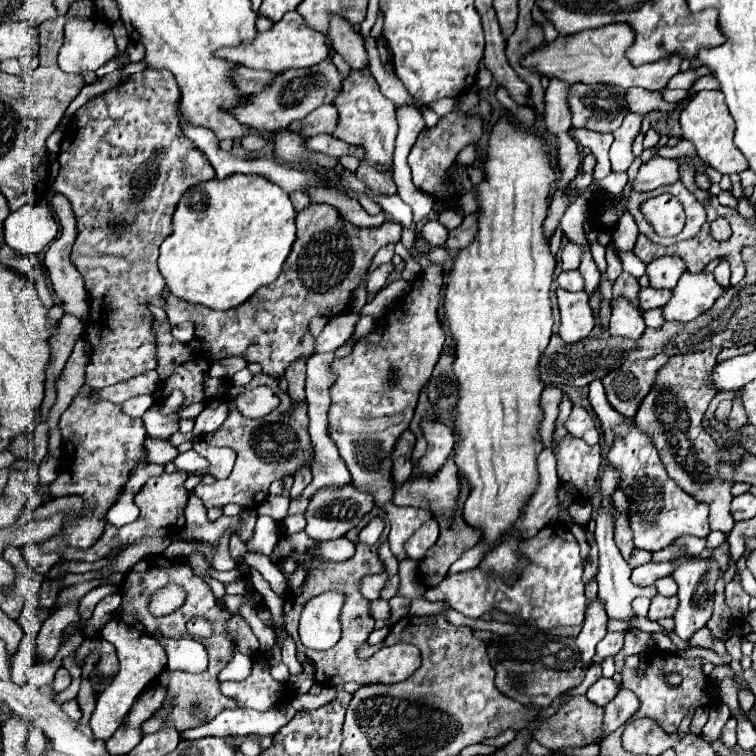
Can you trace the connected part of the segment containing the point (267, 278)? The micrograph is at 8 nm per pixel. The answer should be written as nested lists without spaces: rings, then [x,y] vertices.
[[[232,174],[184,192],[174,212],[174,230],[160,246],[158,268],[170,294],[212,310],[230,310],[258,288],[274,282],[296,240],[296,210],[290,194],[264,176]]]

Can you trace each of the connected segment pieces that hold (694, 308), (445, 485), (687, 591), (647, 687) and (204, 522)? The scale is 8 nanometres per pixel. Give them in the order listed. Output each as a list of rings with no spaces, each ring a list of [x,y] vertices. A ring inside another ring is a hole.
[[[684,272],[678,284],[672,288],[672,298],[662,308],[664,320],[688,322],[700,316],[700,312],[706,312],[716,302],[720,292],[724,292],[724,288],[716,284],[712,274]]]
[[[454,449],[450,452],[446,464],[428,478],[418,478],[414,482],[404,482],[395,488],[393,502],[397,506],[412,506],[436,512],[450,514],[458,498],[458,468],[454,464]]]
[[[682,554],[678,558],[672,560],[676,564],[676,570],[672,574],[672,578],[678,582],[678,598],[680,598],[680,604],[676,608],[676,614],[674,614],[674,622],[676,622],[676,628],[674,632],[682,638],[682,640],[688,640],[692,638],[694,632],[698,632],[700,628],[706,626],[706,622],[710,620],[712,616],[712,606],[714,606],[714,584],[718,580],[718,568],[706,558],[706,560],[690,560],[688,554]]]
[[[658,652],[656,660],[652,660],[652,668],[648,668],[644,672],[644,676],[638,675],[638,669],[631,668],[624,668],[621,674],[622,687],[632,690],[638,696],[638,700],[640,700],[640,708],[630,720],[652,718],[652,720],[656,720],[660,724],[660,728],[666,734],[674,734],[678,730],[678,726],[680,726],[680,720],[690,710],[690,706],[700,696],[706,696],[708,690],[710,690],[710,682],[706,678],[706,674],[702,672],[702,658],[682,658],[682,656],[676,656],[676,654]],[[664,672],[678,672],[684,678],[682,686],[668,688],[668,684],[664,680]]]
[[[194,494],[189,497],[184,511],[186,523],[182,534],[185,538],[216,542],[216,540],[220,540],[220,536],[226,528],[232,528],[234,532],[240,528],[242,522],[238,520],[238,516],[234,516],[234,518],[222,516],[222,518],[210,522],[207,518],[207,509],[200,500]]]

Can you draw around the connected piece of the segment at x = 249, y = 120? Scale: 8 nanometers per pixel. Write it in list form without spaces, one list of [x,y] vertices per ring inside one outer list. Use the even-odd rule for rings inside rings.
[[[326,58],[322,64],[316,64],[308,70],[290,68],[280,72],[264,90],[254,92],[248,96],[248,102],[244,106],[238,106],[232,110],[236,120],[250,130],[256,130],[260,134],[272,134],[280,128],[286,128],[294,120],[302,120],[308,116],[314,108],[320,108],[324,104],[332,104],[336,94],[340,92],[344,76],[338,72],[338,68],[332,64],[330,58]]]

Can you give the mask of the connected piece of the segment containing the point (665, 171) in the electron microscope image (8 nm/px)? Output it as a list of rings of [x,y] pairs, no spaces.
[[[652,156],[644,162],[632,180],[632,190],[636,192],[650,192],[658,186],[672,184],[678,180],[678,160],[668,160],[660,156]]]

